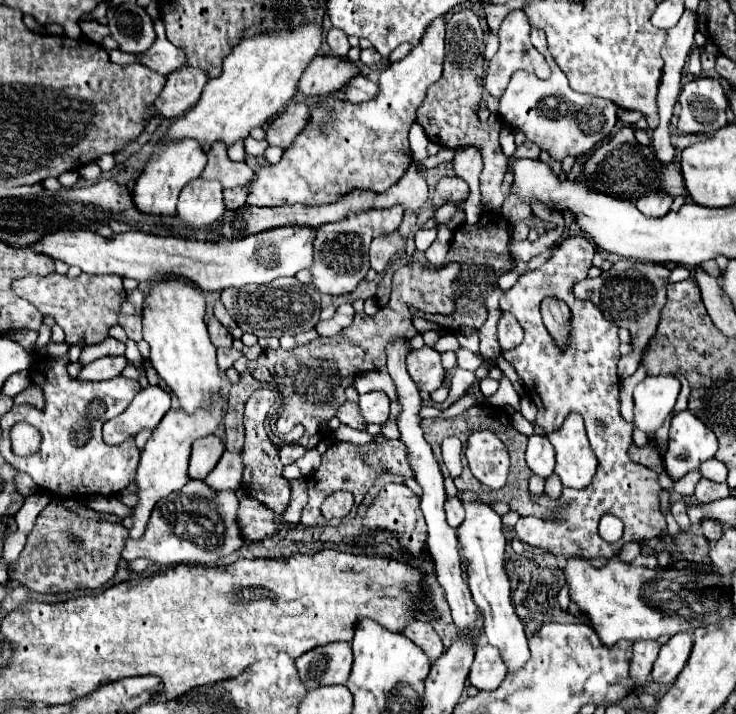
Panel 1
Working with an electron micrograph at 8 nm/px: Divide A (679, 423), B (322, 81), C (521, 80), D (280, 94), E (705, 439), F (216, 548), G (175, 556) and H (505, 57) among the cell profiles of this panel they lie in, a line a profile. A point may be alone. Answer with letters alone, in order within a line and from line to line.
A E
B
C
D
F G
H

